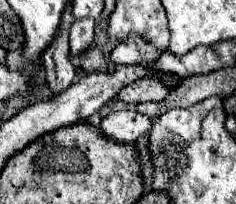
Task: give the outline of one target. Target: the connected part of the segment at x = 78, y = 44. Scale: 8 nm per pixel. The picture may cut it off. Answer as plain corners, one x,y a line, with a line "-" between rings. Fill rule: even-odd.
78,19
72,23
72,29
70,29
70,51
72,51
72,55
82,53
92,43
94,25
96,25
94,19

